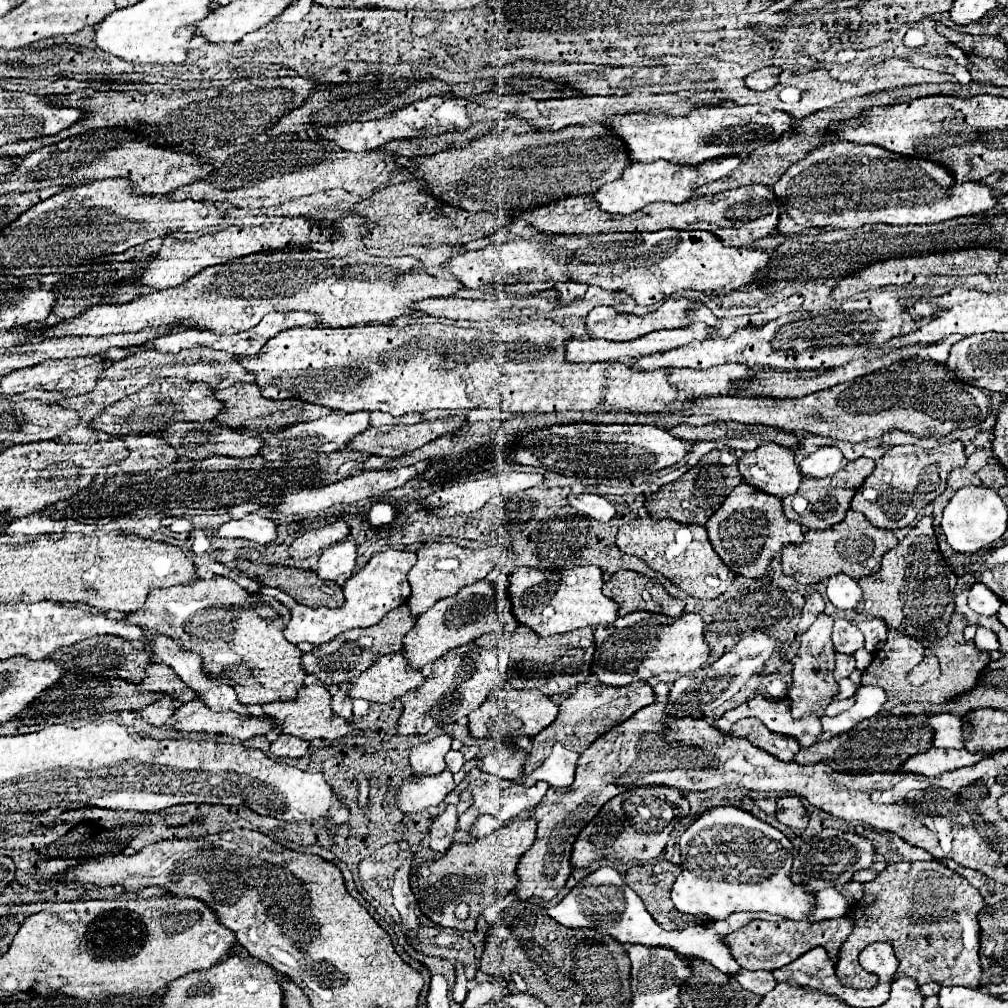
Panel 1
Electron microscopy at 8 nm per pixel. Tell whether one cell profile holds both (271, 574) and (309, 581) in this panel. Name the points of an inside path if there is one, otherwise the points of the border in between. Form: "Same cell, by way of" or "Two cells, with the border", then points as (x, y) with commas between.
Same cell, by way of (290, 583)

